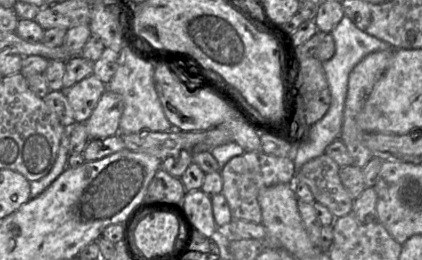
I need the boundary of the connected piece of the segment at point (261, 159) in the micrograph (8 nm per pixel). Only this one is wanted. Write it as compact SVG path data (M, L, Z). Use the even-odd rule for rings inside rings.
M245 152L231 158L220 170L223 180L221 193L230 207L232 219L259 224L262 222L262 212L258 202L258 194L262 188L277 184L292 184L294 182L294 162L289 157L278 157L263 152Z

